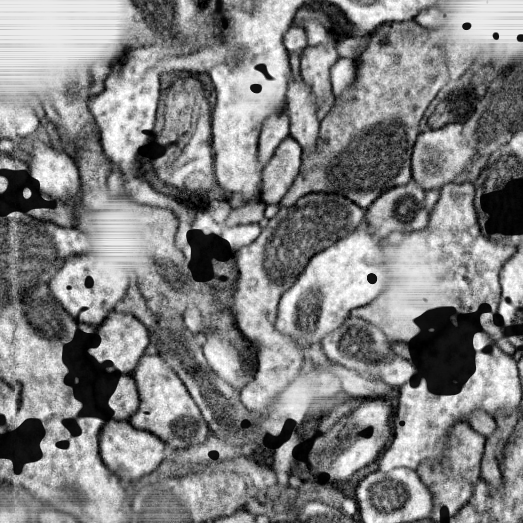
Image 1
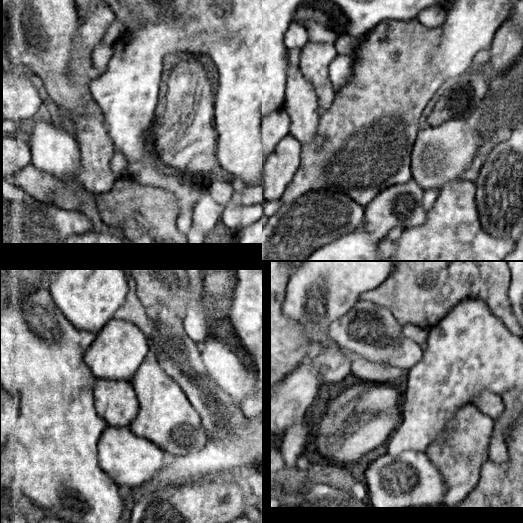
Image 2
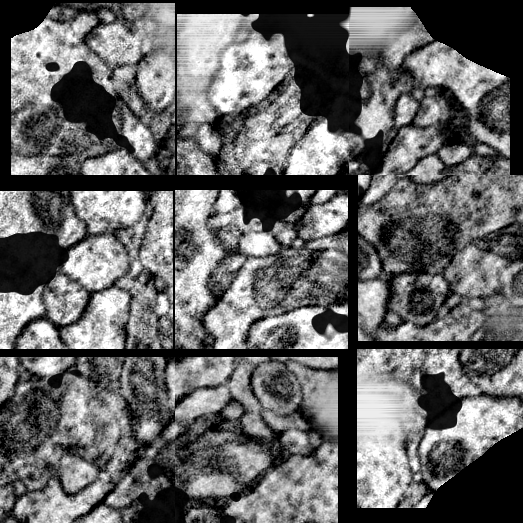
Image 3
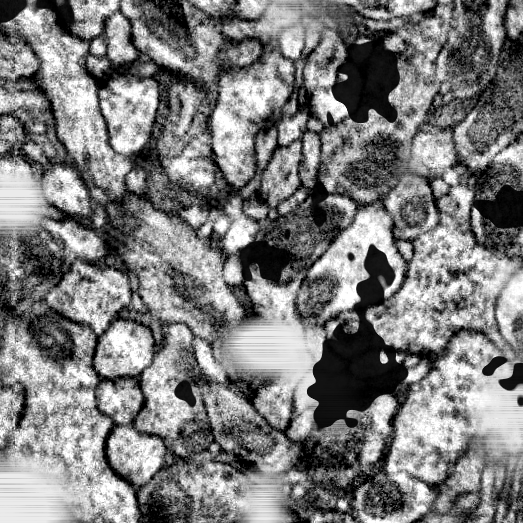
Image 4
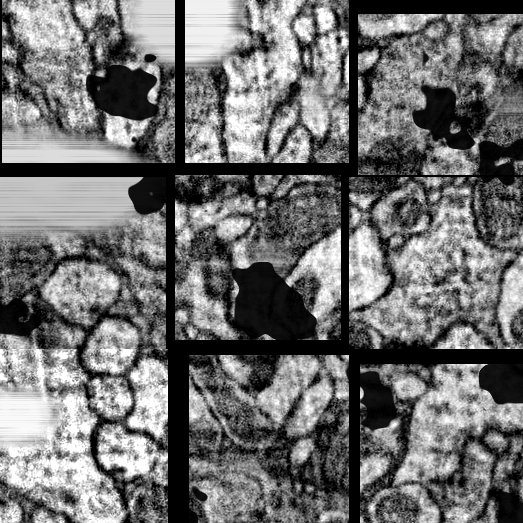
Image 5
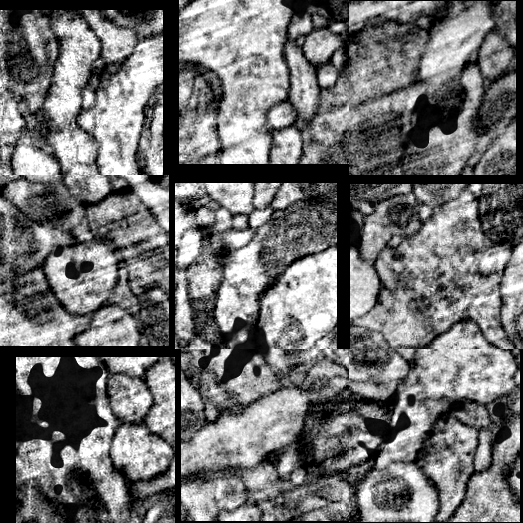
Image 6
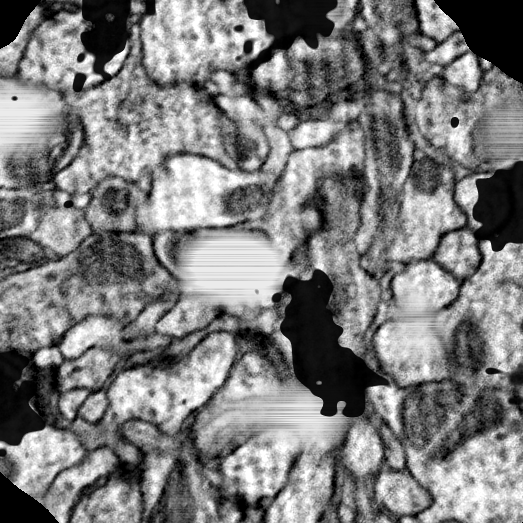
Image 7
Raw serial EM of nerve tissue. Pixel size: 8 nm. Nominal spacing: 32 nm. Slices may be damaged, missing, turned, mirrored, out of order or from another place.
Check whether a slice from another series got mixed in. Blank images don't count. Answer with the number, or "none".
none

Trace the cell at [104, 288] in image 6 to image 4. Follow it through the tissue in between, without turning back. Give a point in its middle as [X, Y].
[91, 295]

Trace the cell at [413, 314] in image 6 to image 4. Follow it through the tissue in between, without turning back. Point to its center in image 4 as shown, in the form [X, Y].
[452, 285]

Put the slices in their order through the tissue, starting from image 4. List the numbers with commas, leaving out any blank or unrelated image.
4, 7, 3, 5, 1, 2, 6

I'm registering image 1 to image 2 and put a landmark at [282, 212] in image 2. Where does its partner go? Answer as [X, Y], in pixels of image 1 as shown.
[282, 214]

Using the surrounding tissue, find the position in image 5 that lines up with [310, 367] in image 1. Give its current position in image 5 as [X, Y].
[324, 372]

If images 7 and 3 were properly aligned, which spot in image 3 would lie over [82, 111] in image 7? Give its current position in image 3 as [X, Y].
[460, 382]

